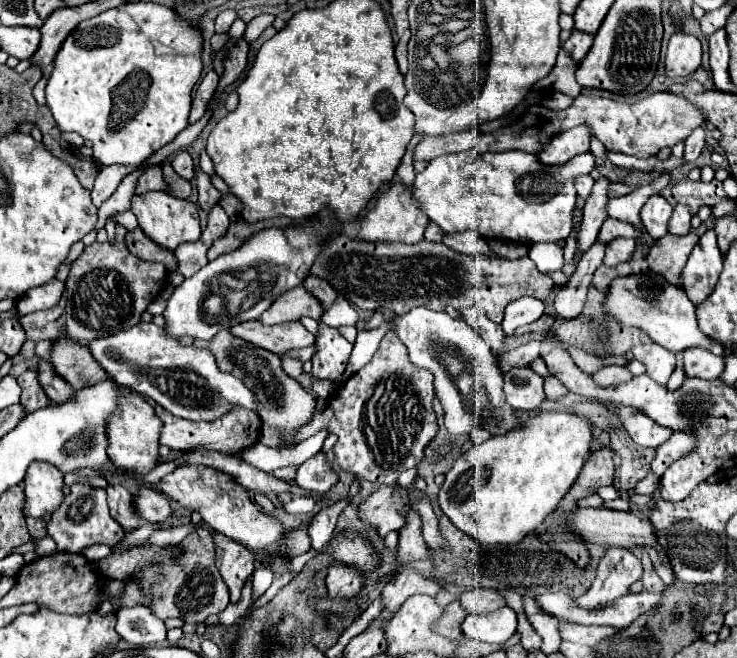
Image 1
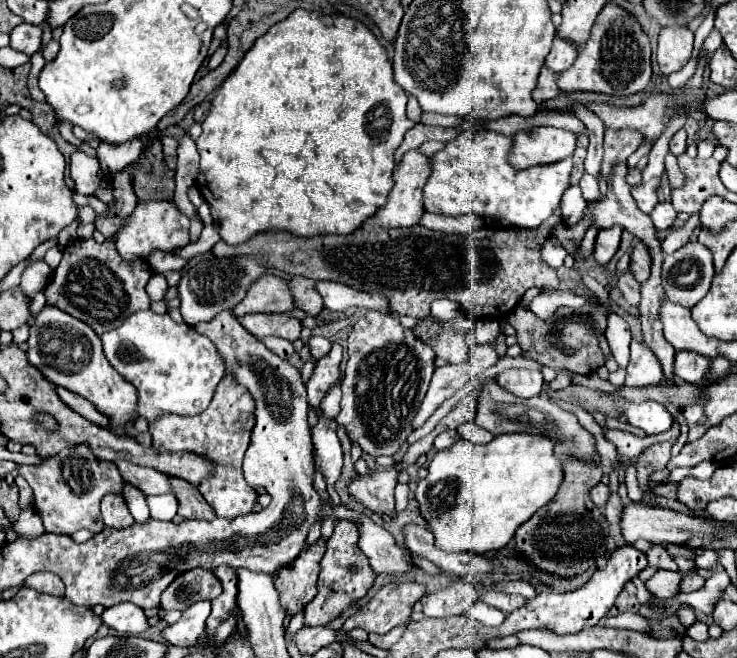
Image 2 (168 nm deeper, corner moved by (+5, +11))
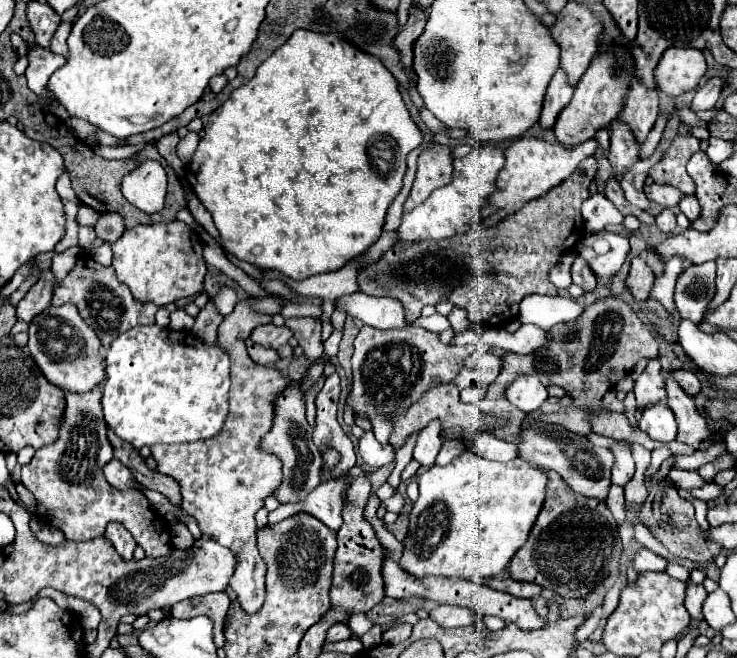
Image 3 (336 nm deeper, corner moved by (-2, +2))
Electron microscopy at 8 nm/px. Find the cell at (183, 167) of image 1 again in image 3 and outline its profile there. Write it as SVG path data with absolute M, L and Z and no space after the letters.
M170 133L170 135L166 135L166 137L162 137L158 141L158 151L168 161L168 165L178 173L178 177L184 177L184 165L182 165L182 161L176 155L178 141L180 141L180 137L176 133Z

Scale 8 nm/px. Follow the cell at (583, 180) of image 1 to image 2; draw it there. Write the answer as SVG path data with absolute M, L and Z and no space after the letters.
M583 174L579 186L581 186L581 190L583 190L583 198L585 198L585 202L597 202L597 200L601 198L599 184L597 184L597 178L595 178L595 176Z

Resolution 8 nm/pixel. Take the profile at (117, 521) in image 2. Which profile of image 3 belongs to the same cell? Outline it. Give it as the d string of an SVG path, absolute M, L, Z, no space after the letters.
M112 521L108 527L106 527L106 533L108 541L112 541L112 545L116 547L116 551L124 557L124 559L132 559L132 553L136 549L136 541L132 537L132 533L118 521Z

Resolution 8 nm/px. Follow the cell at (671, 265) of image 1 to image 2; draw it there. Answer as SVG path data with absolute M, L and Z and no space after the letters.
M637 242L631 250L631 262L629 262L629 270L633 272L633 278L639 282L645 282L651 274L651 258L649 258L649 250L645 248L645 244Z

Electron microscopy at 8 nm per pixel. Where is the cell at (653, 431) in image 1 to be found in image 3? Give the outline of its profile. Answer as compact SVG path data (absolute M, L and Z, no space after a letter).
M658 403L658 405L648 407L642 413L642 419L640 419L638 425L654 441L668 443L668 441L674 441L676 439L678 425L676 425L676 419L672 417L672 411L668 409L666 403Z

